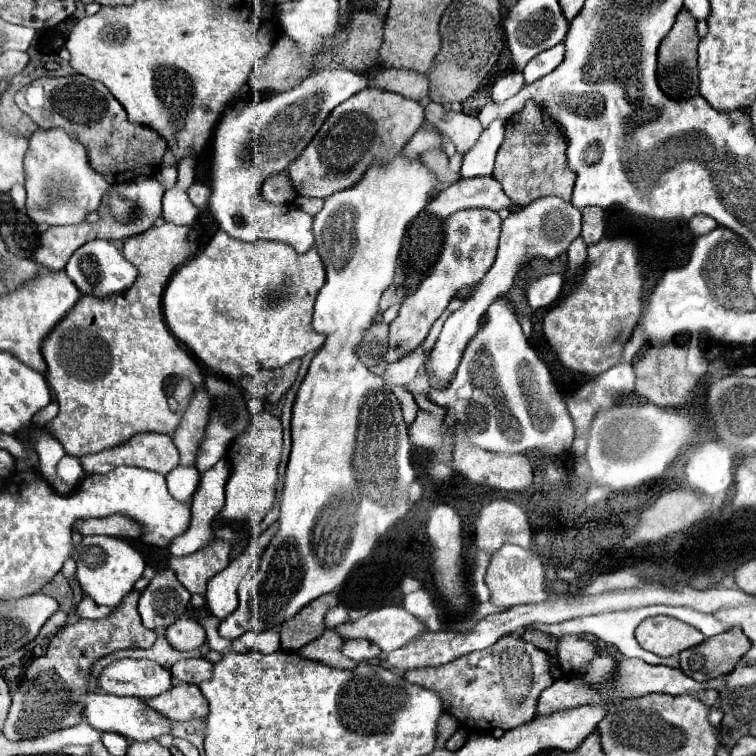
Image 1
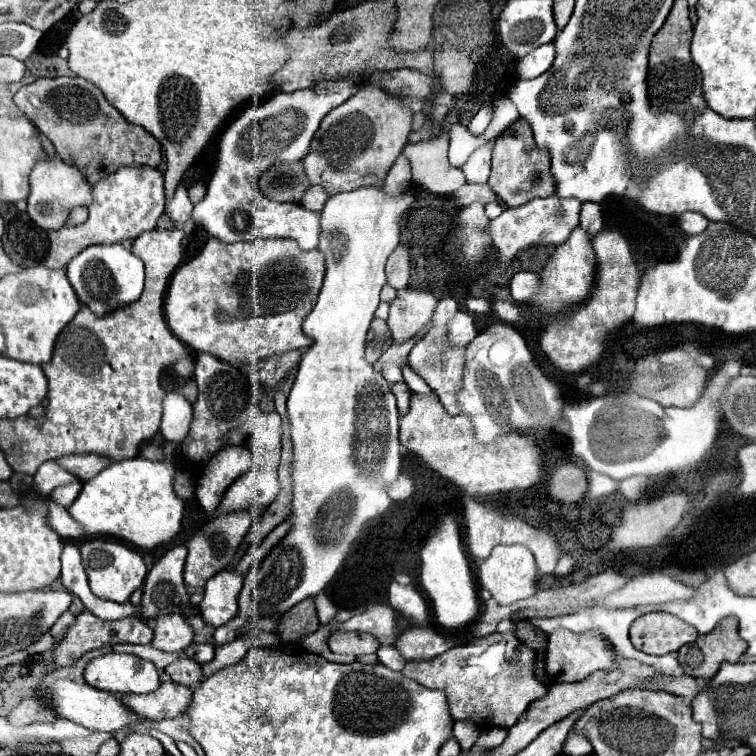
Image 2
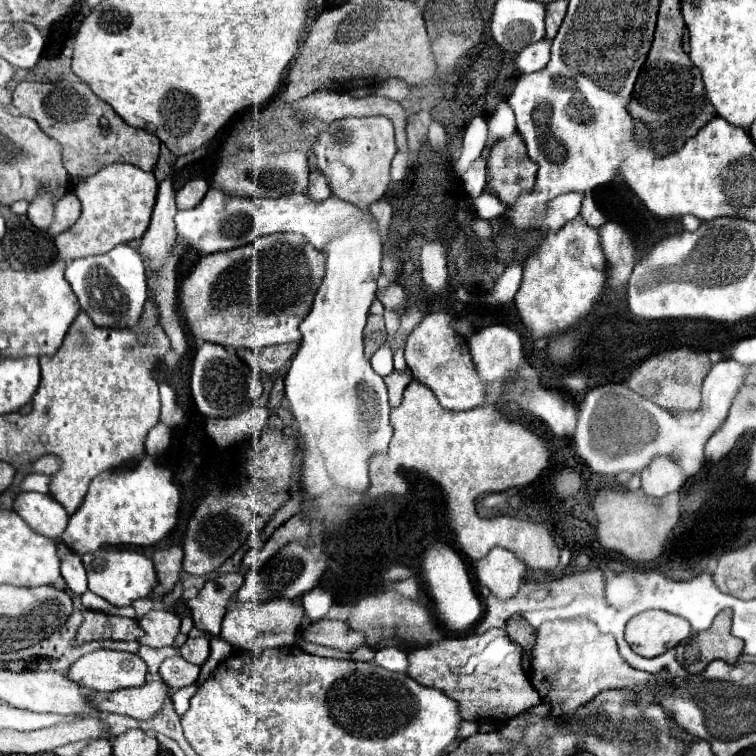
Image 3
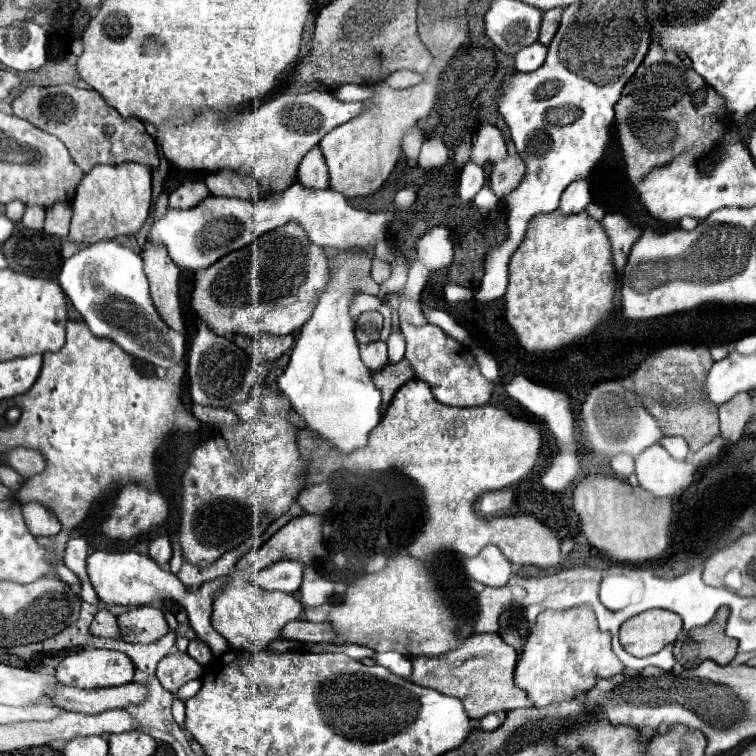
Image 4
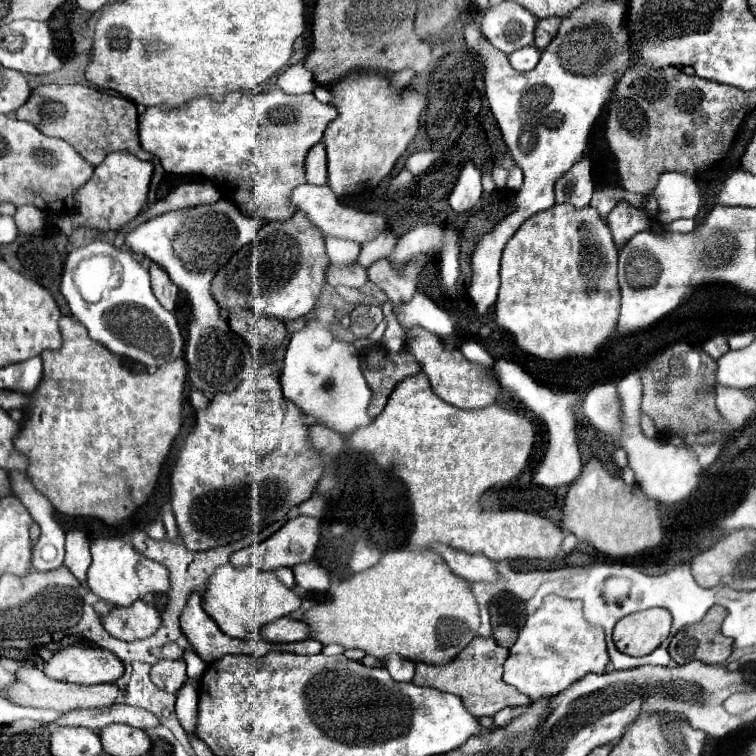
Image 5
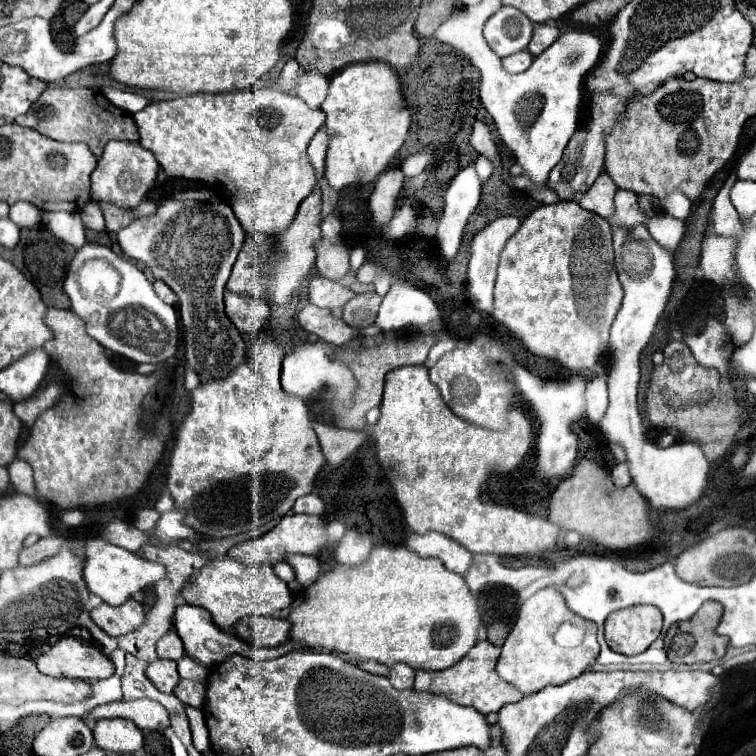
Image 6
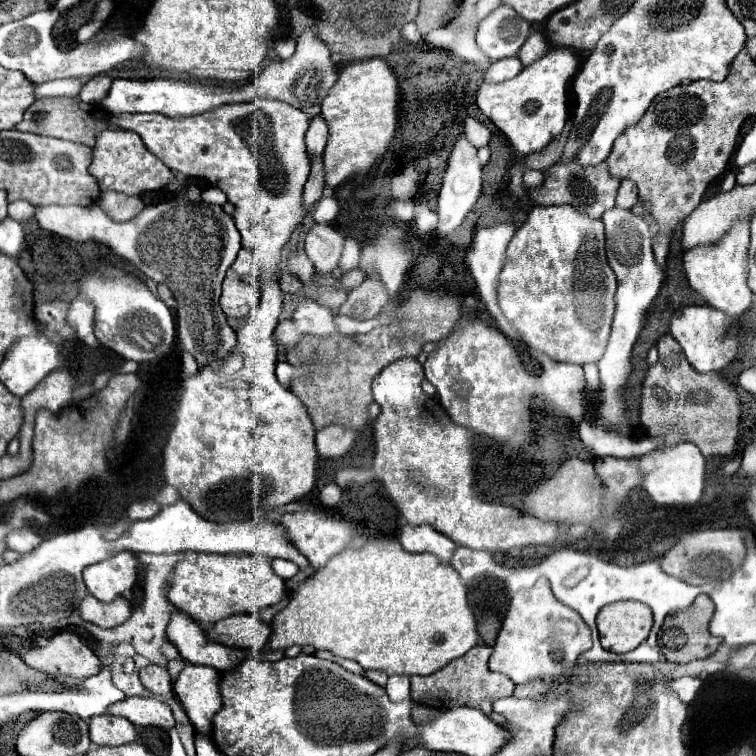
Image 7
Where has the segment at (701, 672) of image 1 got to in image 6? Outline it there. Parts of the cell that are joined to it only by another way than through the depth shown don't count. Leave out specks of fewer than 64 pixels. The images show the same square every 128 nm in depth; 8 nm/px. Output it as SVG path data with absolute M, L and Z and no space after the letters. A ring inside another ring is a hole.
M708 600L700 606L700 610L684 622L678 622L676 626L670 626L666 638L664 638L664 648L668 654L668 660L674 664L694 664L694 662L710 662L710 660L720 660L726 652L728 638L716 634L716 626L722 616L722 606L714 600Z

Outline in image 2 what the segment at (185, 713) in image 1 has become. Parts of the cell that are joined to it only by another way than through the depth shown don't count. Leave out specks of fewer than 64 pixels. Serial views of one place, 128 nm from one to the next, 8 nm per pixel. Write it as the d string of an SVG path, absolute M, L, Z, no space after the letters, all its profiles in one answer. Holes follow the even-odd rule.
M164 680L154 692L122 694L120 700L130 712L134 712L140 718L162 720L182 714L192 700L192 690L172 680Z

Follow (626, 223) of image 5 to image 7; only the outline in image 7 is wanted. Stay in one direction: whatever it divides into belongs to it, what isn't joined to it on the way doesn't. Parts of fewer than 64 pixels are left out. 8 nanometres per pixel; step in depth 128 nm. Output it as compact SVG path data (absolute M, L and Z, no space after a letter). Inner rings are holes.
M622 180L616 196L616 206L630 210L638 202L638 188L632 184L632 180Z

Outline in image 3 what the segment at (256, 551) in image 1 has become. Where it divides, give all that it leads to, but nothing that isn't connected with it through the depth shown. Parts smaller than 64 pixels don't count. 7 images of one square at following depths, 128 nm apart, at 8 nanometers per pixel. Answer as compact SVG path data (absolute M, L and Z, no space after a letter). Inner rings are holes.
M220 574L216 580L208 580L204 588L192 600L186 600L192 610L194 626L210 636L220 634L224 608L232 594L242 586L242 574Z

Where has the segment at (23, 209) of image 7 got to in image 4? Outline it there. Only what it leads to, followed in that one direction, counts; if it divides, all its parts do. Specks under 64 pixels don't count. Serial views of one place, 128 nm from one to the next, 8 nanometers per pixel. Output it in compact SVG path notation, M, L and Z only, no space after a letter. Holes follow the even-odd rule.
M26 206L26 212L22 216L22 224L28 230L40 230L44 226L44 208L40 208L40 206Z

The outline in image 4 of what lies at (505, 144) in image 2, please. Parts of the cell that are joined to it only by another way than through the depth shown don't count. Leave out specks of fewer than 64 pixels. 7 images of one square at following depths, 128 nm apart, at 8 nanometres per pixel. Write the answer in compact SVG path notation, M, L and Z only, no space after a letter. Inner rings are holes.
M508 156L506 160L498 162L492 172L504 172L504 174L492 174L492 188L516 188L522 182L524 176L524 162L518 156Z

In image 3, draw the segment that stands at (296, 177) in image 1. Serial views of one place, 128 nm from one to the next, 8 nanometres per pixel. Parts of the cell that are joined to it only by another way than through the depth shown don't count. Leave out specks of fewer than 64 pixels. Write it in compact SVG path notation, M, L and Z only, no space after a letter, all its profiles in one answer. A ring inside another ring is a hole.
M386 116L372 118L344 118L328 132L322 132L314 146L316 166L326 176L332 194L344 198L360 208L368 208L372 202L380 200L390 184L390 162L396 154L394 126Z

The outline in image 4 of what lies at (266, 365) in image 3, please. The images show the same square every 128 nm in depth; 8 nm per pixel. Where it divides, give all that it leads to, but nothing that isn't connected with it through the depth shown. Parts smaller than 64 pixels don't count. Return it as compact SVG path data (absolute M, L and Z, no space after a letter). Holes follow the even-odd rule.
M242 334L234 336L234 342L240 344L256 364L271 363L272 360L280 358L286 350L292 348L294 336L272 336L272 334L262 334L260 338L248 338ZM256 346L256 348L254 348Z

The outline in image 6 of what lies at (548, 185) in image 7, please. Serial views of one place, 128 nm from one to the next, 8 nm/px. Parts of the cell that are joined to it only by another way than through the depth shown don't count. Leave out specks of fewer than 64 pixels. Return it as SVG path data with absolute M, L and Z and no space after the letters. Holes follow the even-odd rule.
M602 172L586 192L578 192L572 200L584 210L590 210L602 218L610 218L614 212L616 190L618 186L612 182L612 178L606 172Z

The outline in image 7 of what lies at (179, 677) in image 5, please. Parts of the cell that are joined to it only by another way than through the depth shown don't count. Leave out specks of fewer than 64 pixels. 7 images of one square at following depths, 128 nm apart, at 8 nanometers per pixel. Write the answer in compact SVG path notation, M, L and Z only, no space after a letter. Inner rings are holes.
M150 664L150 666L140 670L140 682L148 692L158 694L158 696L172 692L168 670L160 668L160 666L154 666L154 664Z

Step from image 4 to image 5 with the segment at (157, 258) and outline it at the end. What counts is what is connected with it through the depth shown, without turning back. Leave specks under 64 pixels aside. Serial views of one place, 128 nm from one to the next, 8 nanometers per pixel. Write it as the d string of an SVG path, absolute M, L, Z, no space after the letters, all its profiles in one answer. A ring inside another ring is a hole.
M156 264L150 266L150 278L152 278L152 290L154 290L158 302L172 312L174 306L176 306L176 298L178 298L178 288L176 288L176 284L174 284L174 282L168 278L168 274L166 274L160 266L156 266Z

